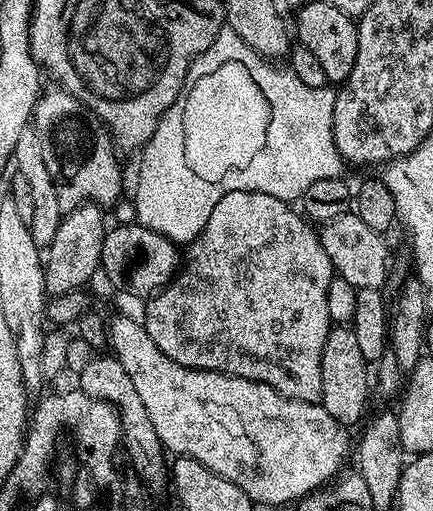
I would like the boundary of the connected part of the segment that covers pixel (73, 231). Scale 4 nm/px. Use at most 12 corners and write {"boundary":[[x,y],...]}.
{"boundary":[[105,210],[60,218],[46,250],[49,298],[84,287],[101,268]]}

